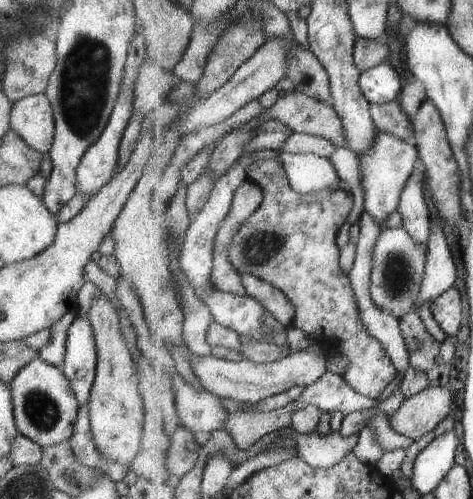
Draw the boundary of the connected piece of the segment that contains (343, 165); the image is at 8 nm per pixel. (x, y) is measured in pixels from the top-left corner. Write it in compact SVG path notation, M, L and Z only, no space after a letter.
M347 146L339 147L339 150L331 156L339 176L342 180L348 182L351 186L353 195L355 196L355 208L351 210L351 216L347 218L347 222L355 224L363 212L366 210L366 199L364 198L363 186L361 186L360 170L361 161L355 151Z

